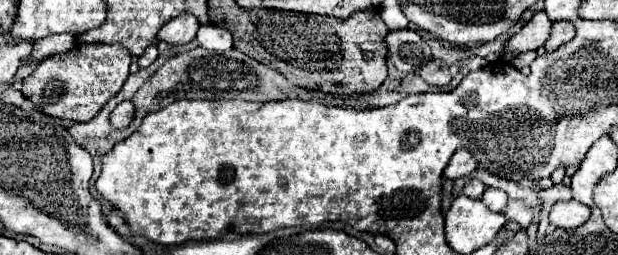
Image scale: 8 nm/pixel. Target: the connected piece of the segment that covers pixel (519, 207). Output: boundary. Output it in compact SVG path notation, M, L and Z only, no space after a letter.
M511 201L509 207L507 207L507 217L511 221L517 221L521 225L521 229L527 229L531 225L531 209L523 203L523 201Z

